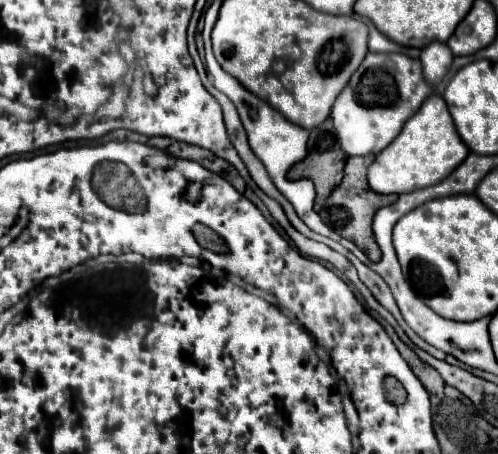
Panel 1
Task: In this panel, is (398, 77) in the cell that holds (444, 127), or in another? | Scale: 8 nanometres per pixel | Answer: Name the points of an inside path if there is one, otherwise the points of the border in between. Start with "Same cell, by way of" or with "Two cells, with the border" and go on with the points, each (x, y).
Two cells, with the border (375, 155), (386, 148), (398, 136), (404, 124), (420, 109), (424, 100), (434, 92)

